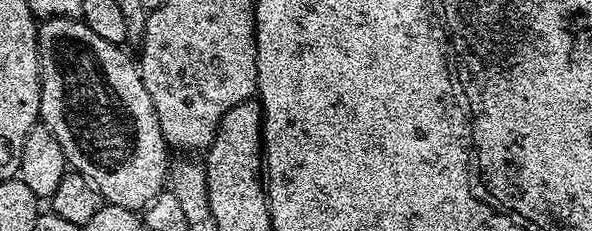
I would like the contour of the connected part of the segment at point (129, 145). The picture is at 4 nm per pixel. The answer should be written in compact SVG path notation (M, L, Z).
M51 16L43 19L38 24L38 69L40 70L40 78L42 79L42 89L40 90L41 123L45 124L48 130L52 130L56 142L60 142L60 150L64 150L67 165L73 171L84 174L88 178L92 178L92 182L96 182L96 186L100 190L105 203L124 206L128 210L141 213L167 187L168 169L172 163L172 156L169 156L171 153L168 151L164 134L160 130L156 106L152 102L148 90L144 90L144 82L142 81L142 75L138 72L137 63L135 63L129 54L131 55L125 47L108 42L105 38L100 38L100 34L94 33L93 30L88 30L88 26L81 18Z

